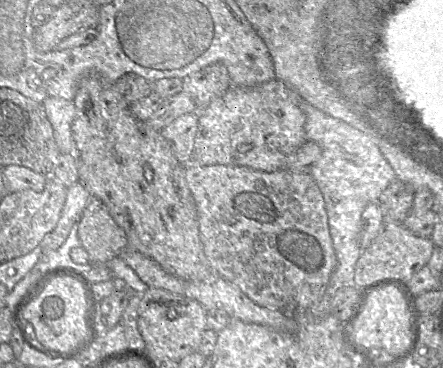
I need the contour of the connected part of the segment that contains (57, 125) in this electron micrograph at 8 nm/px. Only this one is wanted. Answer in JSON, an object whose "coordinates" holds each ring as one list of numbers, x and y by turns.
{"coordinates":[[47,97,42,105,52,125,60,153,75,154,75,142,71,132,71,124,75,115,73,101,58,97]]}

